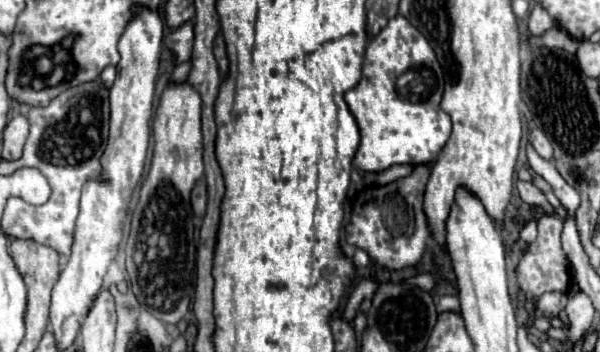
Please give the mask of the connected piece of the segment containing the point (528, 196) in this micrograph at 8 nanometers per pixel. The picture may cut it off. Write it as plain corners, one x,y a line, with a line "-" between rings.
517,182
517,190
519,190
519,196
523,202
527,202
529,206
531,204
537,204
543,208
543,212
553,212
553,206
547,202
547,198
543,196
543,192
539,188
535,188
531,182

